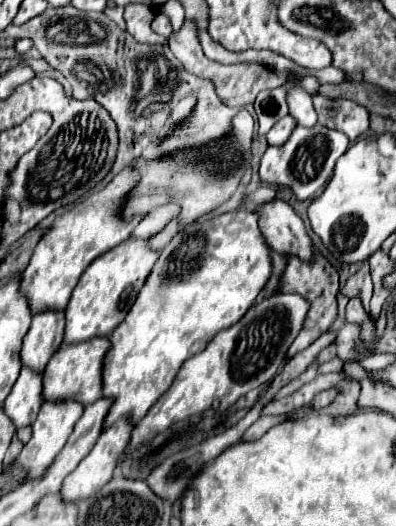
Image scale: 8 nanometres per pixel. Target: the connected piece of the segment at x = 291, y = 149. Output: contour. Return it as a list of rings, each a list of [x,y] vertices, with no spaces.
[[[322,125],[296,127],[290,139],[280,147],[268,147],[260,163],[260,179],[270,185],[288,185],[298,199],[312,199],[318,195],[332,177],[336,159],[348,149],[350,141],[344,133],[332,131]]]

